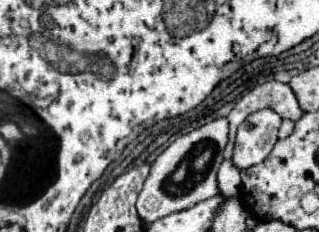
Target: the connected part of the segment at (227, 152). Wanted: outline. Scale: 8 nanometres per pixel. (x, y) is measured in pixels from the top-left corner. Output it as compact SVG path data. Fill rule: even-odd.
M265 82L255 86L253 90L249 90L231 110L229 118L229 144L223 151L225 159L231 159L233 156L233 142L236 139L237 128L239 124L253 112L261 110L261 108L269 108L273 112L277 112L281 118L289 118L289 120L299 120L303 116L303 110L297 104L297 98L293 94L293 90L283 84L283 82Z

